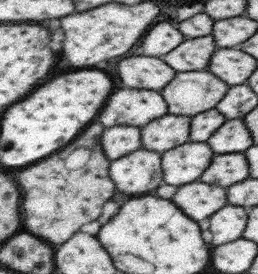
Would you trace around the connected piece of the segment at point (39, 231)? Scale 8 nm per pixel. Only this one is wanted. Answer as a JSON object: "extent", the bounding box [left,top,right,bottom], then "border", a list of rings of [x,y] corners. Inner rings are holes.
{"extent":[16,122,114,244],"border":[[[94,122],[94,124],[90,124],[76,140],[72,140],[68,146],[64,146],[60,152],[50,154],[48,158],[44,158],[44,160],[32,164],[30,168],[18,172],[16,182],[18,182],[18,186],[20,186],[22,194],[24,194],[20,208],[22,208],[22,218],[24,218],[24,226],[26,226],[28,232],[32,232],[32,234],[36,234],[38,238],[44,238],[44,240],[48,240],[48,242],[62,244],[62,242],[66,242],[82,224],[86,224],[86,222],[98,218],[102,204],[114,194],[114,184],[112,184],[110,178],[108,178],[108,164],[110,164],[110,162],[104,158],[104,154],[102,154],[102,150],[100,150],[100,142],[98,142],[100,134],[102,134],[102,126],[100,126],[98,122]],[[70,154],[72,154],[72,158],[76,158],[76,162],[80,162],[80,158],[86,160],[86,162],[84,162],[82,166],[74,166],[72,162],[66,162]]]}

